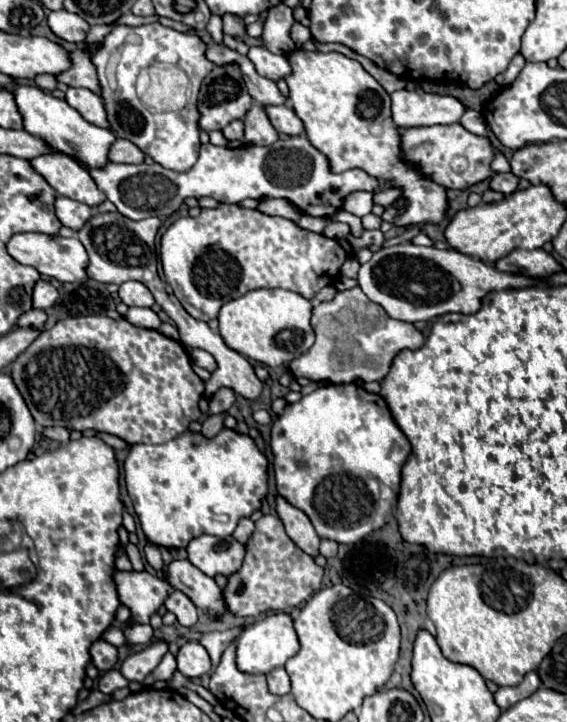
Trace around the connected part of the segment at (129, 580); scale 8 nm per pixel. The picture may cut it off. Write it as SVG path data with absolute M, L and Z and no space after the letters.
M116 571L116 585L122 605L130 607L132 619L138 623L148 623L150 615L156 613L174 591L166 579L160 579L146 571Z

